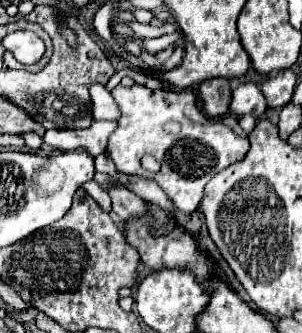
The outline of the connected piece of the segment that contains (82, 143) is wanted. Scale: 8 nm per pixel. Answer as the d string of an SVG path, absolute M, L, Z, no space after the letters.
M94 121L88 129L50 129L44 133L42 139L54 149L84 149L90 151L92 157L96 157L106 151L106 141L116 131L116 125L118 121Z

